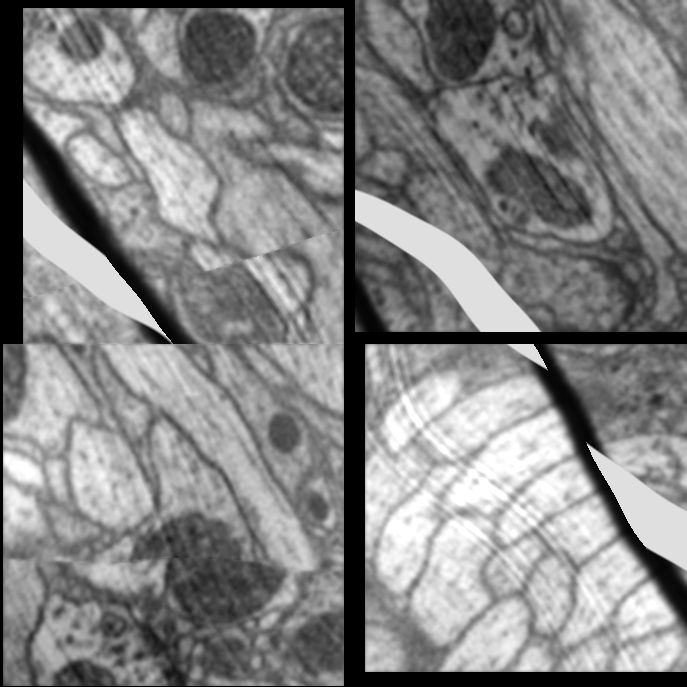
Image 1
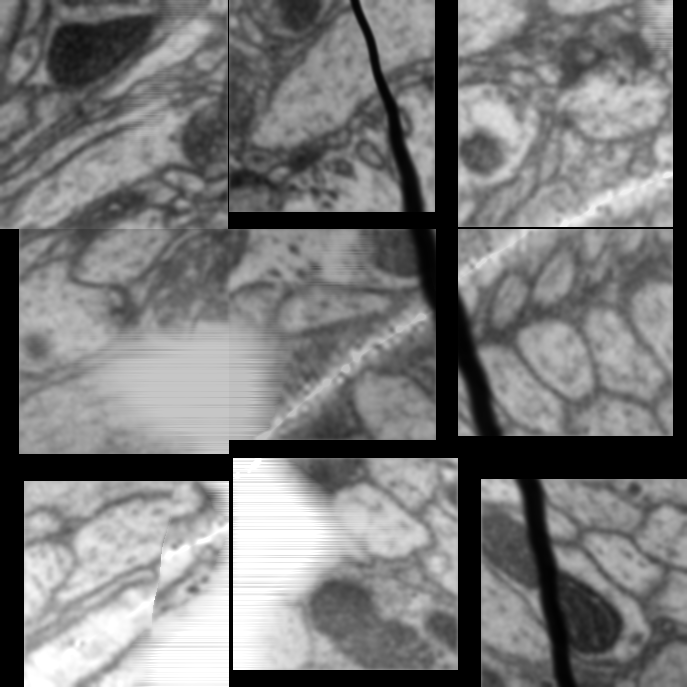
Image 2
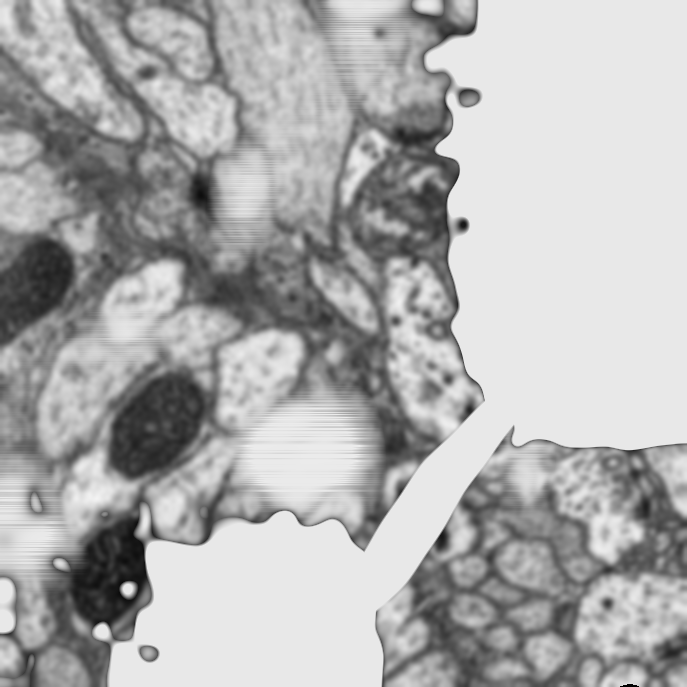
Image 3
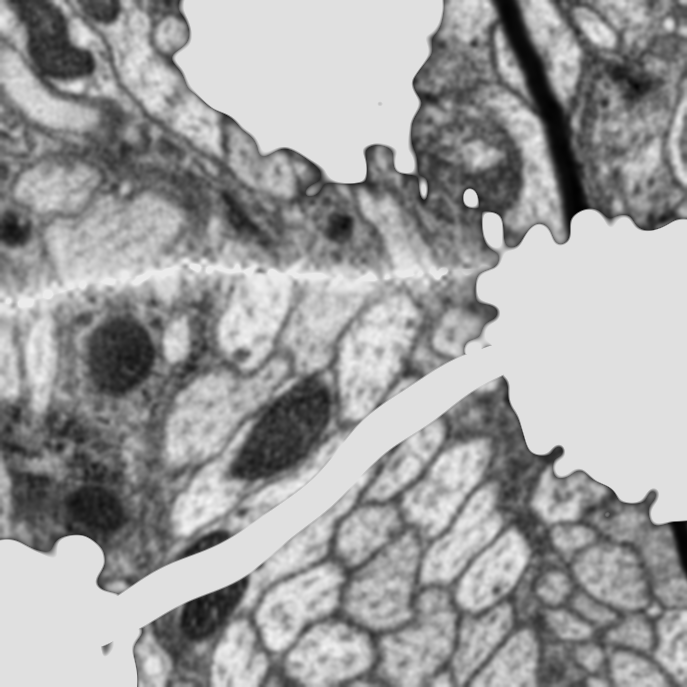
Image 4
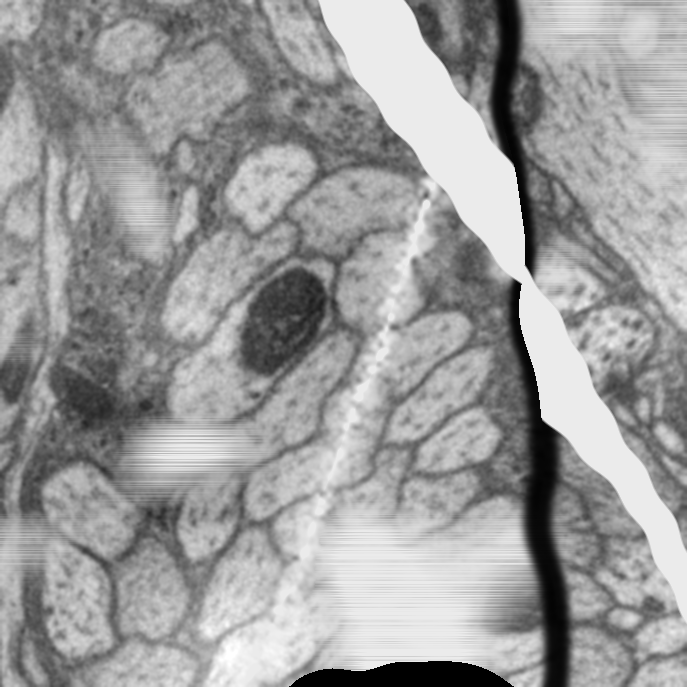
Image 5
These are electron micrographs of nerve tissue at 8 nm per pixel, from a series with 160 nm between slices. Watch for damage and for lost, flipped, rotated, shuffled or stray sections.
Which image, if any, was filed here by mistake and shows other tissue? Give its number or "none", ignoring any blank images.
none

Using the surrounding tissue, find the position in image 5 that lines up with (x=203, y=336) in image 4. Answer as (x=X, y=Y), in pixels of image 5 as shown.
(x=192, y=217)

